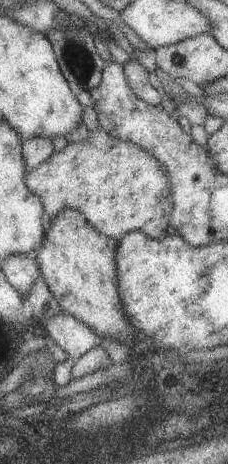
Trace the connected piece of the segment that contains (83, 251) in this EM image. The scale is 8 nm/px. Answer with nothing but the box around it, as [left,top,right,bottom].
[33,207,138,343]

